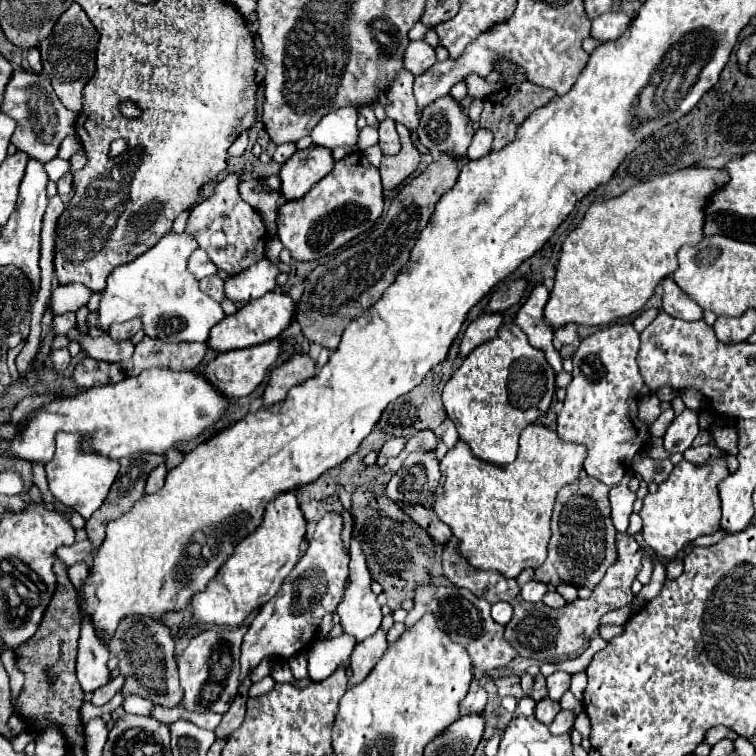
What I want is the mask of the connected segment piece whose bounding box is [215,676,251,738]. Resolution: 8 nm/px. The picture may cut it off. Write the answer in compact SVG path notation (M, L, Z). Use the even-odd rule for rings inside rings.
M247 676L247 682L243 682L237 690L237 696L231 702L231 708L227 710L227 714L223 714L221 724L215 728L215 736L217 738L227 738L233 730L237 730L245 718L245 702L247 702L247 692L251 688L251 680Z

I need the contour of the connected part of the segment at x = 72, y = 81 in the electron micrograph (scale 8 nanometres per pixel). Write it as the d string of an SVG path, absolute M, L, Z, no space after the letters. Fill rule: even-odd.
M71 4L71 8L55 24L55 30L53 30L51 38L47 38L39 44L43 70L45 70L45 74L49 74L51 86L53 86L57 98L63 102L65 108L69 108L75 114L81 112L81 108L83 108L83 88L95 74L97 42L99 42L99 32L89 22L83 8L79 4Z

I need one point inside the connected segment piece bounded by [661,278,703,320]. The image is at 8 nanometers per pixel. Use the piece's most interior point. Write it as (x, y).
(675, 302)

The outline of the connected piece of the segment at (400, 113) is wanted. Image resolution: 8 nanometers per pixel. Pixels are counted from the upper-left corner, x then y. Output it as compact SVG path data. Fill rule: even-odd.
M405 70L397 74L395 84L387 90L387 118L401 122L407 130L415 130L419 124L419 108L413 96L413 76Z

